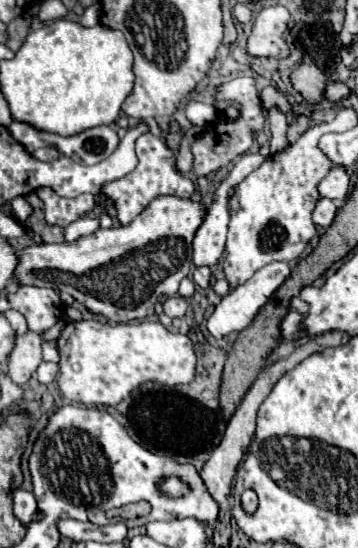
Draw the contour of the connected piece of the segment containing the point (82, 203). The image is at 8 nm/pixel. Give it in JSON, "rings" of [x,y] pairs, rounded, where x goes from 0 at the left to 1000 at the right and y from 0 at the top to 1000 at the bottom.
{"rings":[[[106,345],[106,359],[123,370],[128,403],[140,411],[162,411],[162,414],[190,414],[201,403],[251,389],[268,374],[263,356],[251,356],[251,352],[223,356],[212,363],[179,363],[179,359],[145,352],[145,345]]]}

